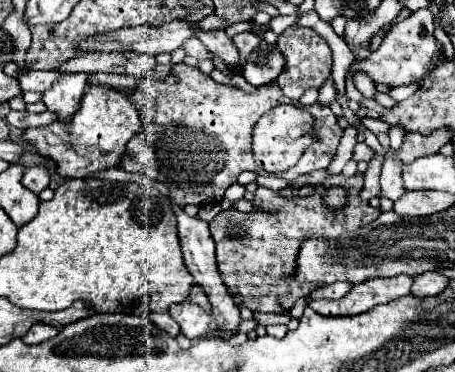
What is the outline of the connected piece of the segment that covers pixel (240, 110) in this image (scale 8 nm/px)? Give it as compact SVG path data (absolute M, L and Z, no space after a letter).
M185 63L173 65L173 77L177 79L175 83L141 79L137 89L133 91L131 101L141 109L145 127L137 137L133 137L133 141L129 141L125 157L121 157L121 169L143 173L149 179L165 183L171 191L171 199L181 207L189 203L219 203L227 187L235 183L241 171L257 171L261 175L269 175L255 167L255 159L251 153L251 129L257 117L261 117L267 109L277 107L279 103L293 103L291 99L285 99L277 83L259 87L255 93L245 93L241 89L219 85L209 75L201 73L199 67L191 67Z

